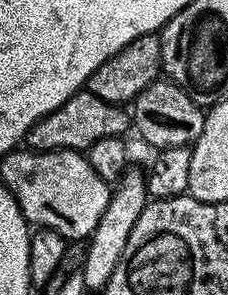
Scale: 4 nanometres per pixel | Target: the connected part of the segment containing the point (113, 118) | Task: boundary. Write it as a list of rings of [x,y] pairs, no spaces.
[[[79,91],[71,97],[56,111],[44,115],[26,134],[25,144],[38,152],[52,151],[53,149],[76,149],[85,151],[89,149],[96,139],[105,137],[120,137],[129,130],[132,125],[132,117],[123,106],[113,105],[96,95]]]

